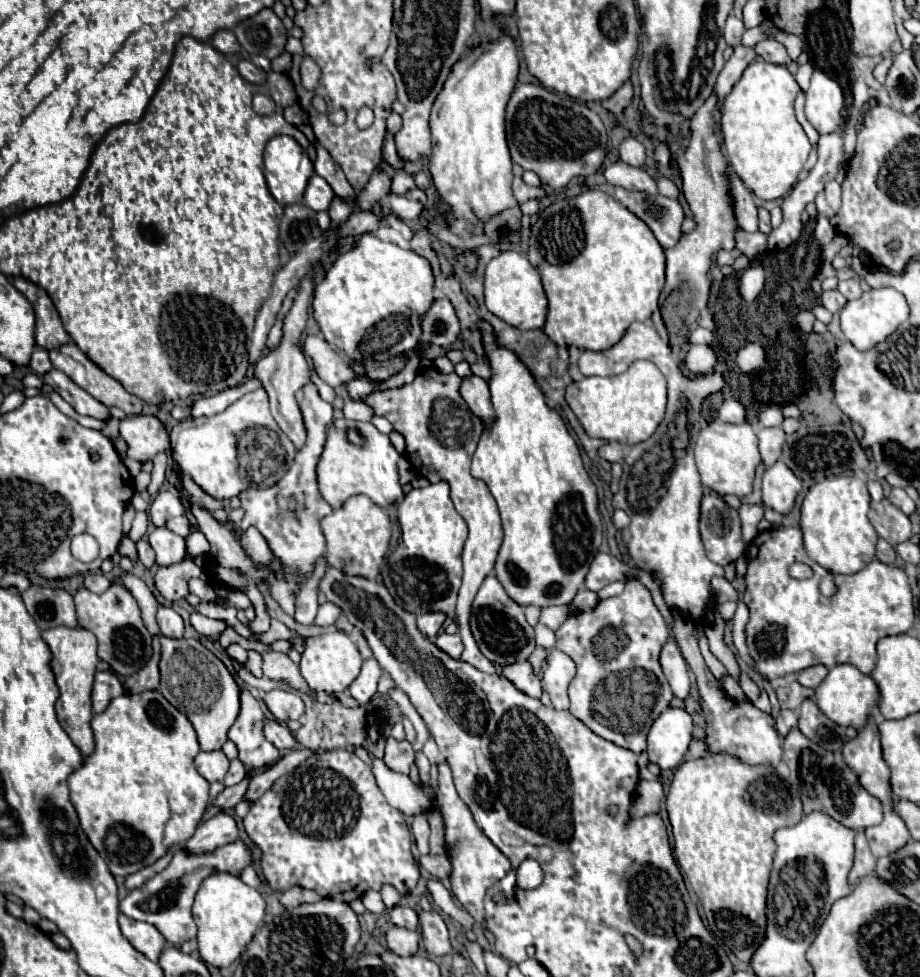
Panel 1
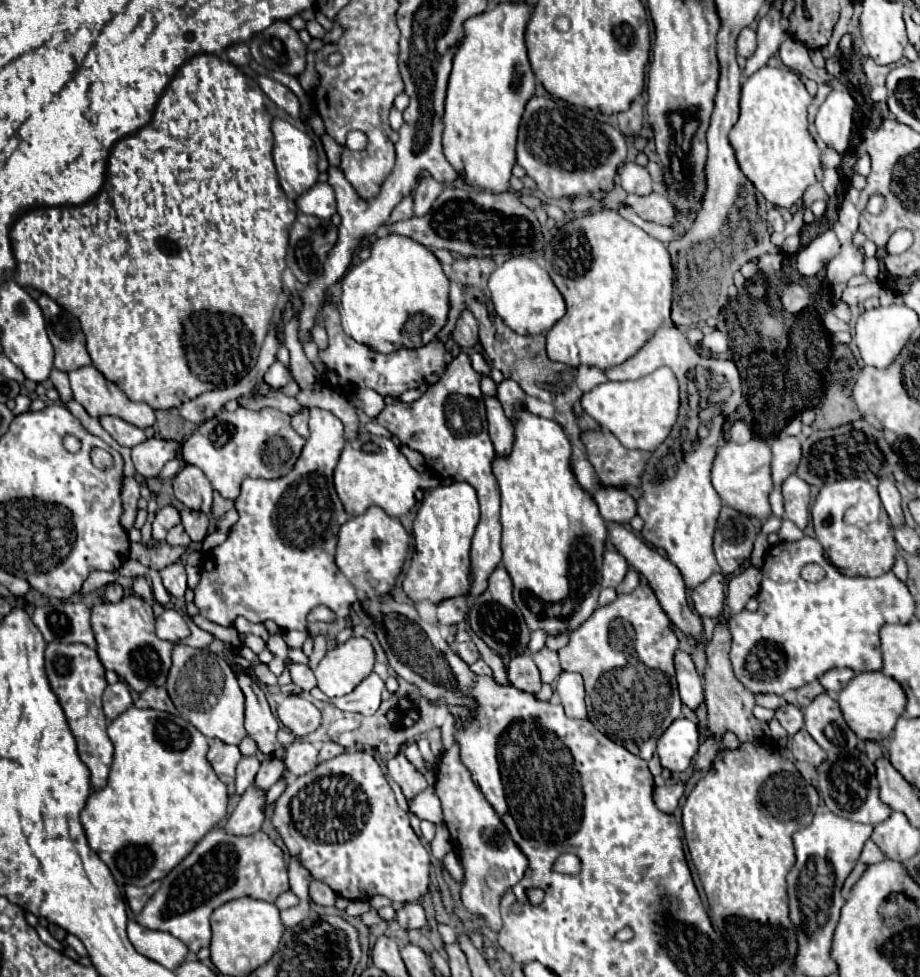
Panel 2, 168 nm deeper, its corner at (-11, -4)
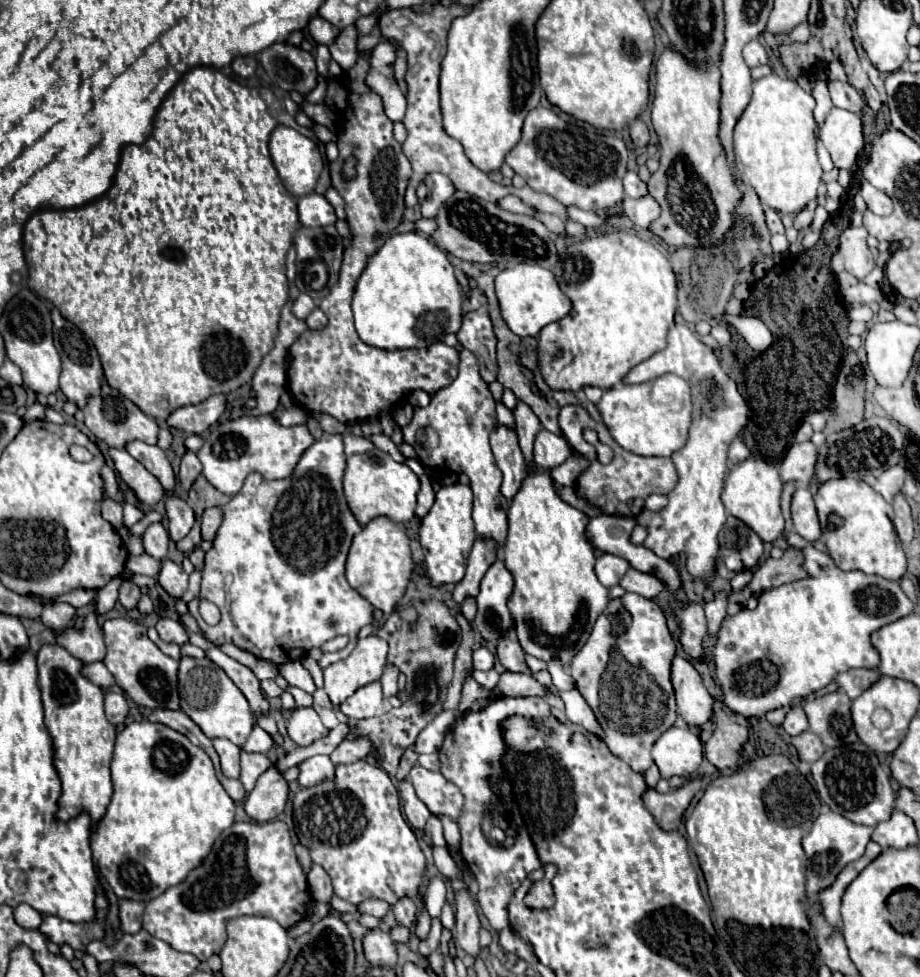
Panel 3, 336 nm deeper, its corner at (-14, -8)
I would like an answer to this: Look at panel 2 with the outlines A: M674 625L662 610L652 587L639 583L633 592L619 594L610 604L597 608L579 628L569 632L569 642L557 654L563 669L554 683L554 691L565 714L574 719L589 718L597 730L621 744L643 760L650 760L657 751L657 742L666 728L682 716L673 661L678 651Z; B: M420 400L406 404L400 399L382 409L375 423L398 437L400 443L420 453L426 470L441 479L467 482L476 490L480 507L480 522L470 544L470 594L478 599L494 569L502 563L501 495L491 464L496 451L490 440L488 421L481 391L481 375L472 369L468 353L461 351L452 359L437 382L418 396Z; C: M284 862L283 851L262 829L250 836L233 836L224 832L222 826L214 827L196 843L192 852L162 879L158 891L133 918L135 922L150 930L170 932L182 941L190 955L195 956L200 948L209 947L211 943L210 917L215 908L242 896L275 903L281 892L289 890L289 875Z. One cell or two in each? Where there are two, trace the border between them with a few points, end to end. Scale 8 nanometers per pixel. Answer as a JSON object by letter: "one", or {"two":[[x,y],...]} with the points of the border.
{"A":{"two":[[563,671],[577,671],[580,674],[584,684],[584,704],[587,716]]},"B":"one","C":"one"}

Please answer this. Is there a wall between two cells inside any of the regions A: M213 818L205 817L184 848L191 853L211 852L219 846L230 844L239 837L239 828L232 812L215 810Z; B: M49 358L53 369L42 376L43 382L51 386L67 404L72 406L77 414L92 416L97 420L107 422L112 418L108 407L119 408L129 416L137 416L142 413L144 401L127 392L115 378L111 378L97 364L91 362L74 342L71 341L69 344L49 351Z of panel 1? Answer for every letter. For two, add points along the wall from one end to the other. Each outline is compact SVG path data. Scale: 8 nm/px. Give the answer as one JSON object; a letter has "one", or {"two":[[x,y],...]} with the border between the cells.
{"A":"one","B":{"two":[[53,369],[62,371],[78,387],[82,387],[107,407]]}}

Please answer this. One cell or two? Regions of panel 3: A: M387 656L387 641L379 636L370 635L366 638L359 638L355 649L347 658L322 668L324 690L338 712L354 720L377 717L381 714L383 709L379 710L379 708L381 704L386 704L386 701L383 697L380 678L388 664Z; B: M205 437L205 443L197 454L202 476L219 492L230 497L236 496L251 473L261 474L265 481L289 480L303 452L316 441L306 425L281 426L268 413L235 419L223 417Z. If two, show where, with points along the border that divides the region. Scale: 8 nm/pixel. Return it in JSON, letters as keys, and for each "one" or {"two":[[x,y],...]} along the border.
{"A":{"two":[[379,681],[375,680],[358,687],[336,708]]},"B":"one"}

